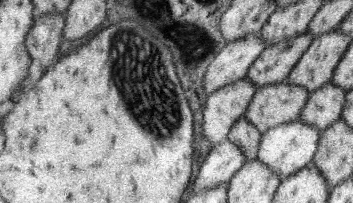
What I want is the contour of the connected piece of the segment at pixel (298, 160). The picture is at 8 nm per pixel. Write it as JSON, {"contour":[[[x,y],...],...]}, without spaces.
{"contour":[[[298,119],[268,130],[262,136],[257,158],[286,179],[313,162],[320,140],[320,128]]]}

